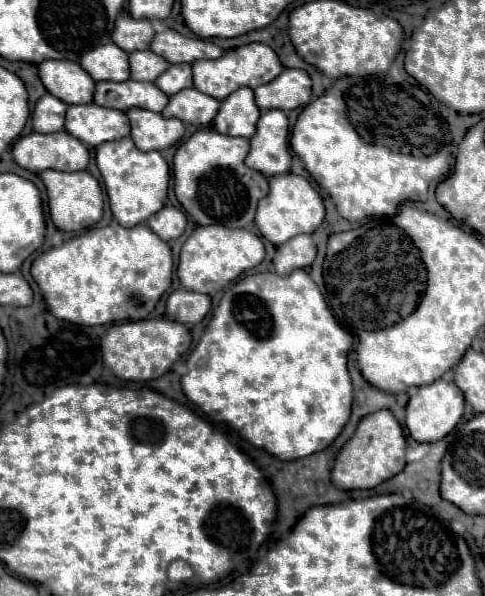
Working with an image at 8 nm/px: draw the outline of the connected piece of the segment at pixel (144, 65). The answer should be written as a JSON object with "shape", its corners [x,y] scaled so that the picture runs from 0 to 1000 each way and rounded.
{"shape":[[[311,84],[295,87],[270,87],[266,91],[266,107],[270,107],[270,131],[291,134],[291,138],[320,138],[332,121],[344,117],[344,101],[332,94],[315,91]]]}

